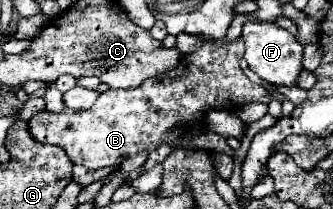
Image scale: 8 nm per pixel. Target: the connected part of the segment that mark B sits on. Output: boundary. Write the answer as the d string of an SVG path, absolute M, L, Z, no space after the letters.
M197 35L197 37L201 39L201 47L197 47L193 53L183 55L181 61L179 61L179 65L177 65L177 69L171 69L169 73L161 73L157 79L147 79L147 81L145 81L141 87L137 87L137 89L109 89L109 91L105 91L105 93L99 95L99 99L95 101L95 105L91 105L89 109L83 109L83 111L63 109L61 113L51 113L51 111L39 111L39 113L35 113L35 115L27 121L29 131L31 131L31 137L33 137L37 143L49 143L49 145L59 145L59 147L63 147L73 165L83 165L83 167L87 167L87 169L101 169L101 167L117 165L119 161L127 161L127 159L131 159L131 157L135 157L135 155L149 155L149 153L153 153L157 147L161 147L163 143L175 145L175 143L179 143L179 141L181 141L183 137L187 137L187 135L207 131L207 129L205 129L205 115L207 115L209 109L229 109L229 111L237 111L239 107L243 107L243 105L247 105L247 103L255 103L255 101L259 101L259 103L269 103L269 101L273 99L273 95L271 95L265 87L255 85L255 83L243 73L243 69L241 69L241 65L239 65L239 63L241 63L241 57L243 57L243 39L241 39L241 37L237 37L235 41L223 43L223 45L217 45L217 43L215 43L213 39L209 39L209 37L201 37L201 35Z

